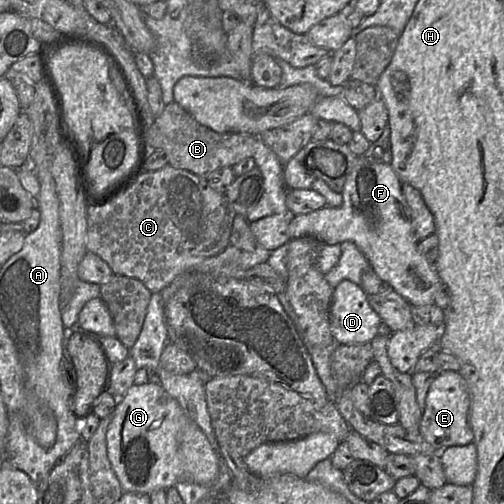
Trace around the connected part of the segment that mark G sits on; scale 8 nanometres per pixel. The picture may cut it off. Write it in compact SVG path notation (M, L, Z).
M158 382L133 384L118 399L106 443L109 462L124 493L151 495L183 482L212 486L219 476L219 454Z

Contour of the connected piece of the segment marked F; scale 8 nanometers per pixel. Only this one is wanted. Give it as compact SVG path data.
M358 156L341 192L342 204L291 216L290 240L312 237L328 245L351 241L366 256L377 276L411 305L434 304L436 294L444 284L433 259L418 249L418 241L407 215L402 184L390 164L376 163Z

